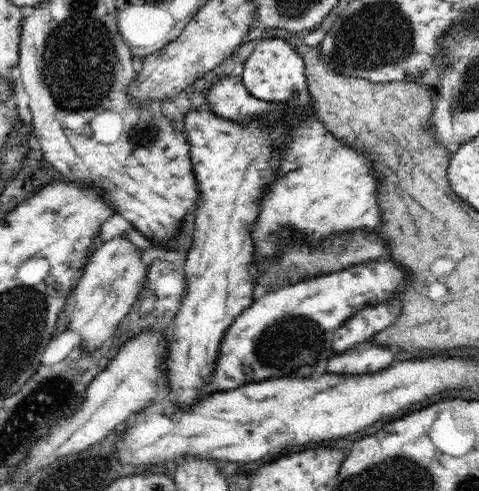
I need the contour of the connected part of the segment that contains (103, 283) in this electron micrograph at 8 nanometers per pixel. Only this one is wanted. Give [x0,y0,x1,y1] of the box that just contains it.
[68,233,149,351]

